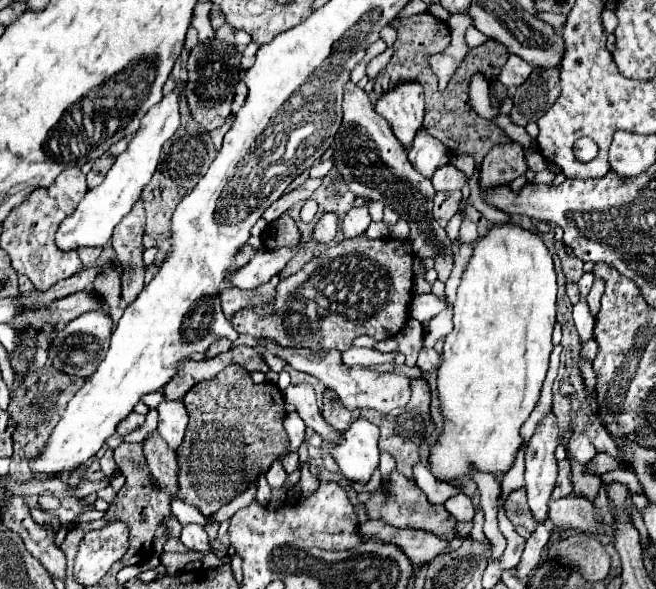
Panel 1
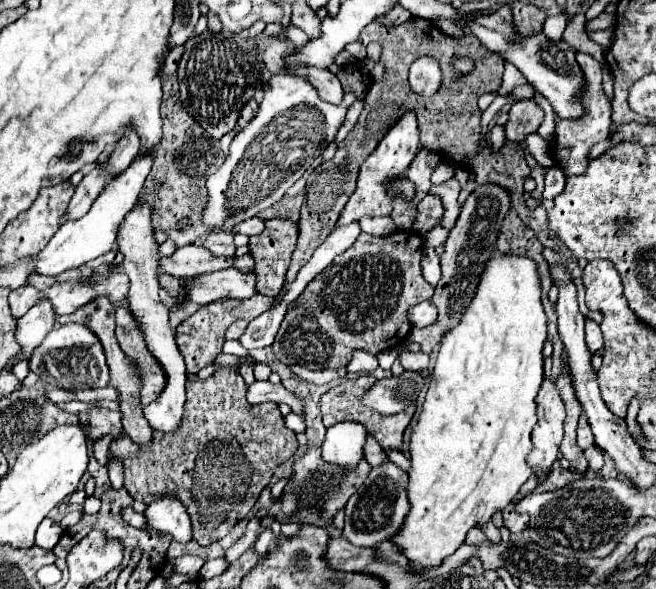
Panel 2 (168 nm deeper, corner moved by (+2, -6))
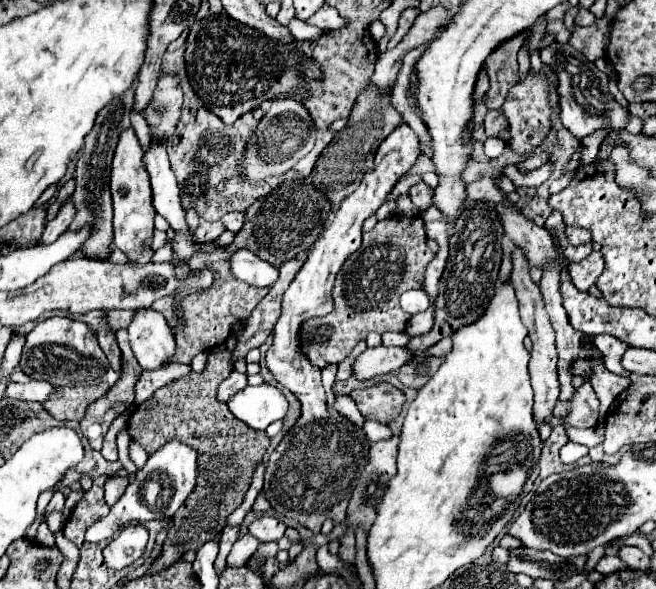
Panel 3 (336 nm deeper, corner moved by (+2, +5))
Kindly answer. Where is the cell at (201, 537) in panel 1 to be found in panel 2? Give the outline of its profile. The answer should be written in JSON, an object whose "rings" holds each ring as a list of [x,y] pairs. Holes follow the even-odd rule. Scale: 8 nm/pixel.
{"rings":[[[164,497],[160,501],[154,501],[144,511],[148,517],[148,523],[164,533],[170,533],[174,541],[188,543],[192,541],[192,523],[184,509],[184,505],[174,497]]]}

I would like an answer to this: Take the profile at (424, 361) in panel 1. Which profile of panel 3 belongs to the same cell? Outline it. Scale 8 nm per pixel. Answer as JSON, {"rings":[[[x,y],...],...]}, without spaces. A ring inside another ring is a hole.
{"rings":[[[378,346],[378,348],[366,348],[352,364],[352,376],[356,380],[370,380],[380,374],[388,374],[404,366],[410,358],[410,352],[406,348],[396,346]]]}

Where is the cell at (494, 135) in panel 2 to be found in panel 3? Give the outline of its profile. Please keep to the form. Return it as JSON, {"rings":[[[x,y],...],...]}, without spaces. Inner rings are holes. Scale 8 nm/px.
{"rings":[[[486,138],[484,142],[484,154],[488,158],[498,158],[502,152],[504,152],[504,142],[500,138]]]}

